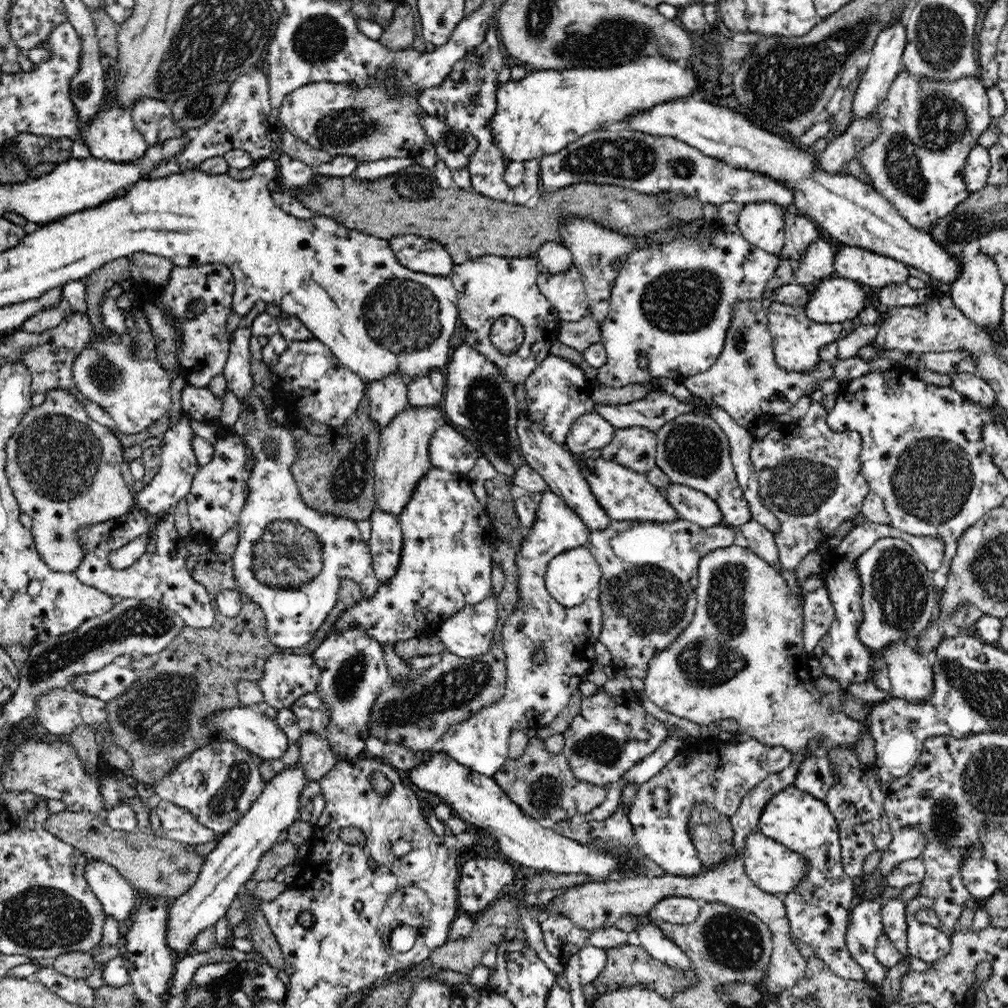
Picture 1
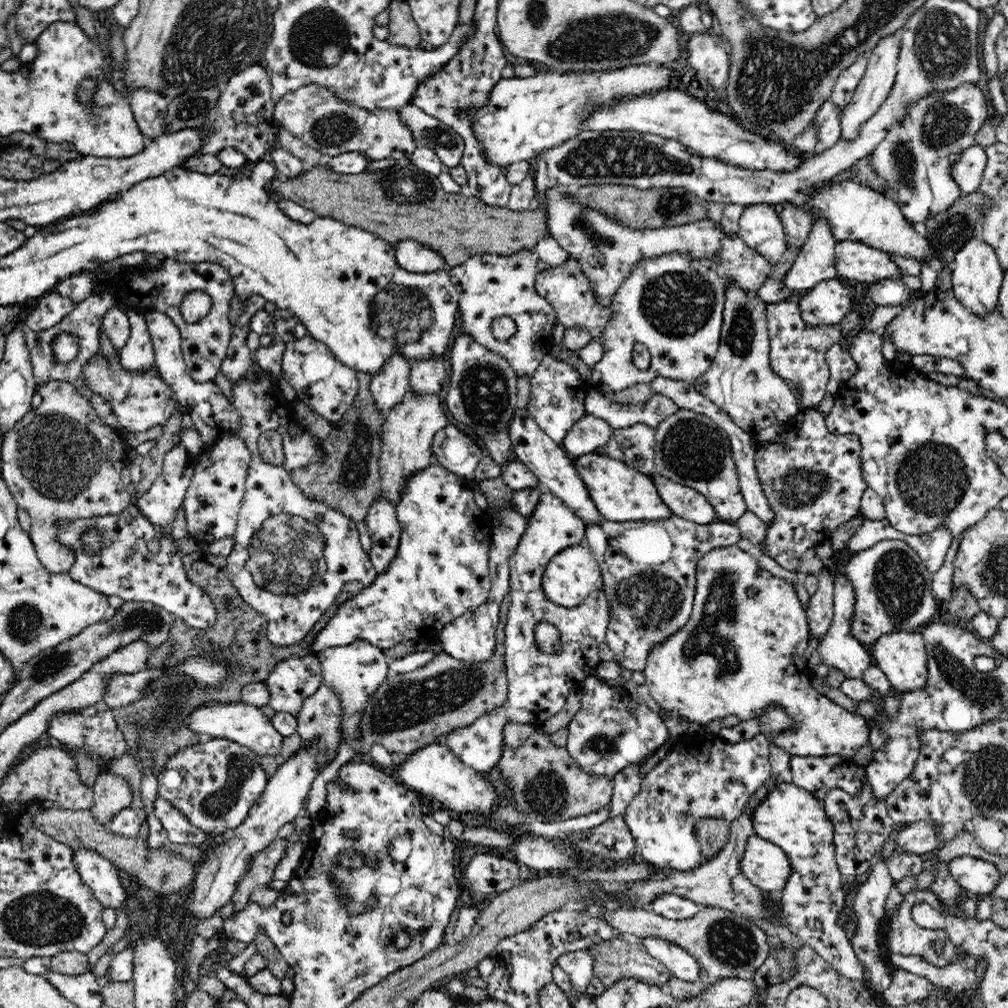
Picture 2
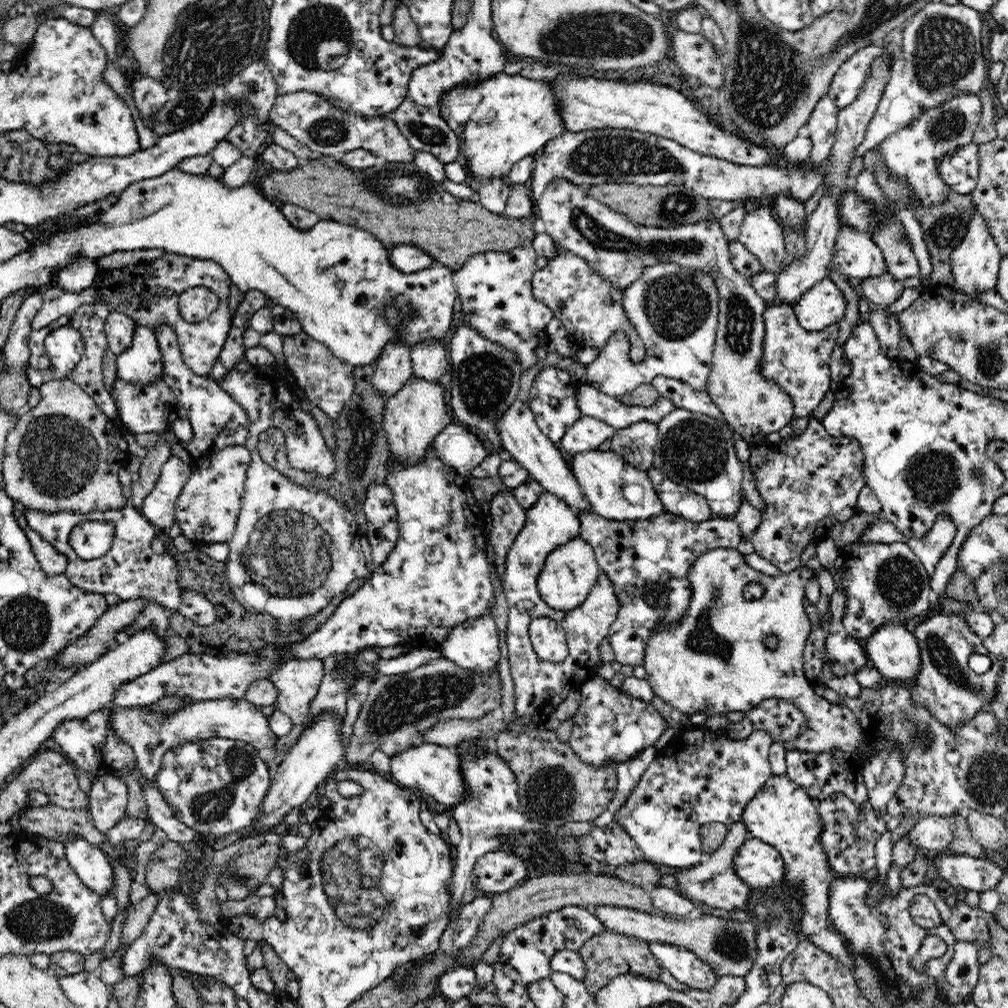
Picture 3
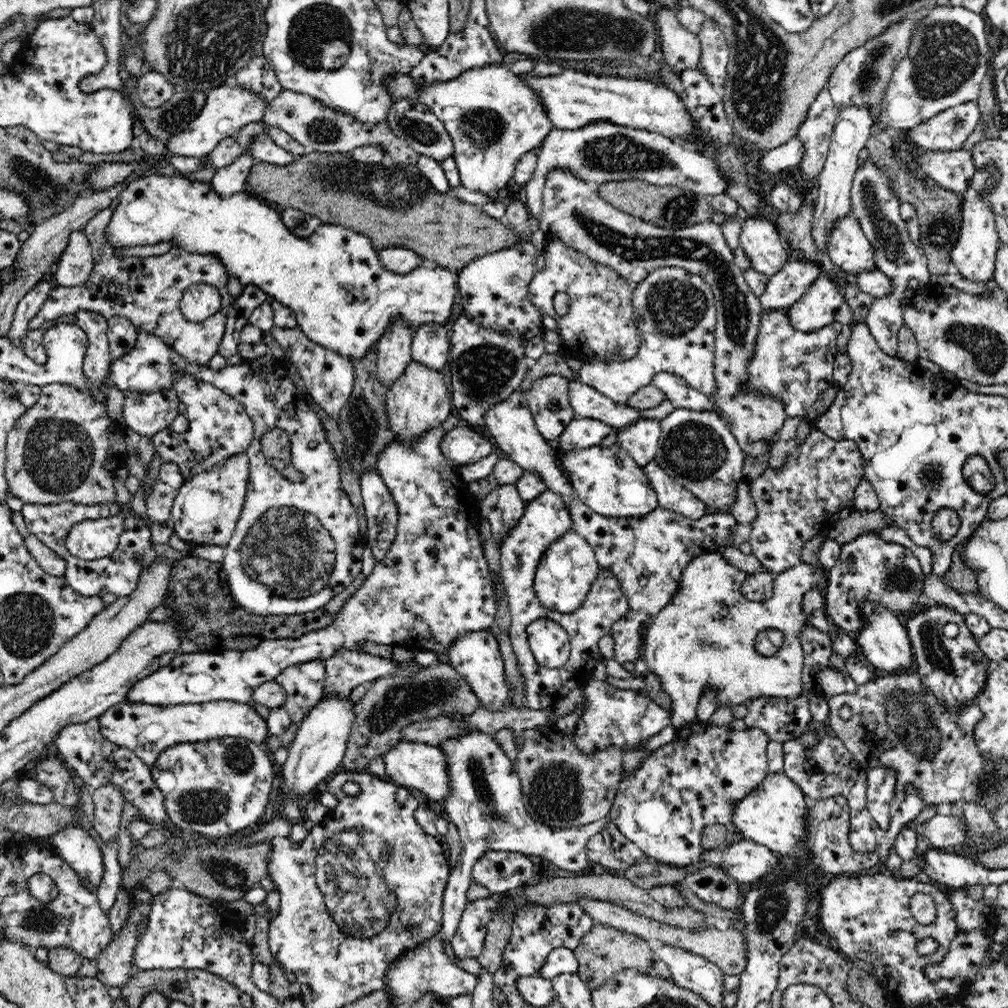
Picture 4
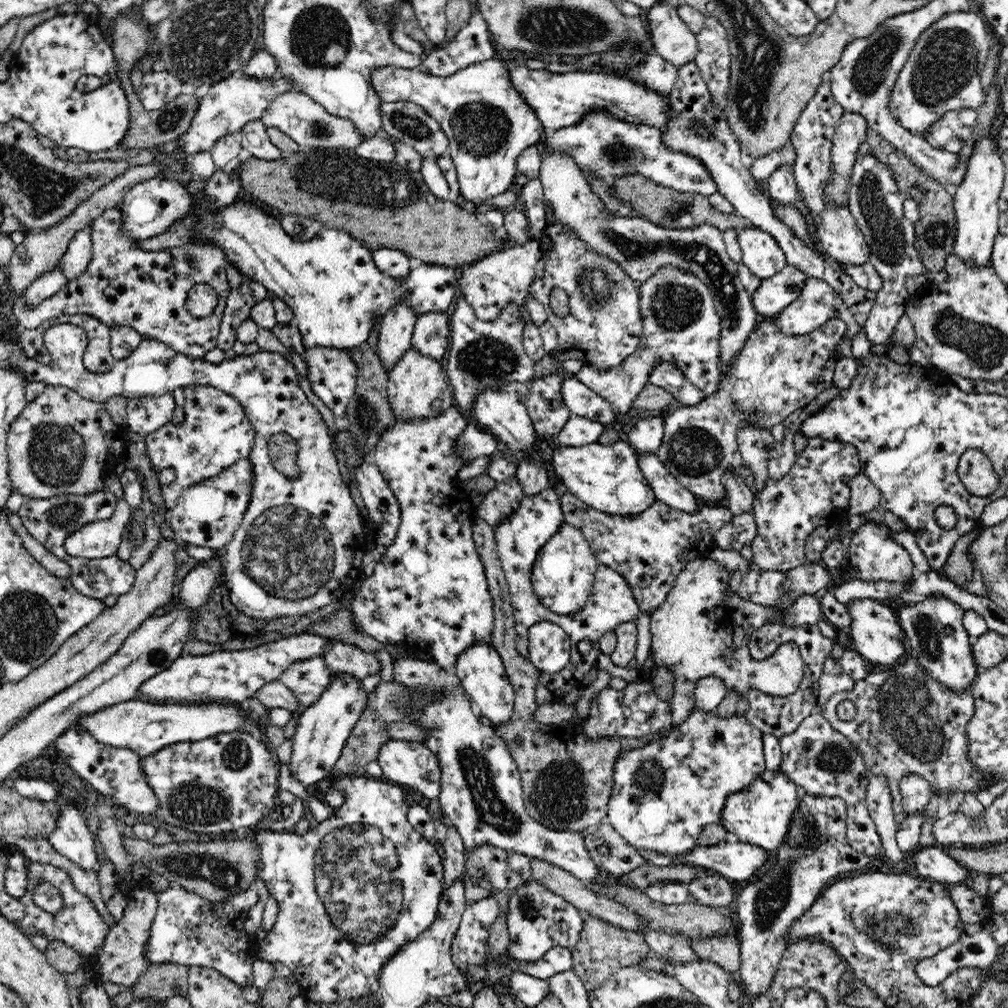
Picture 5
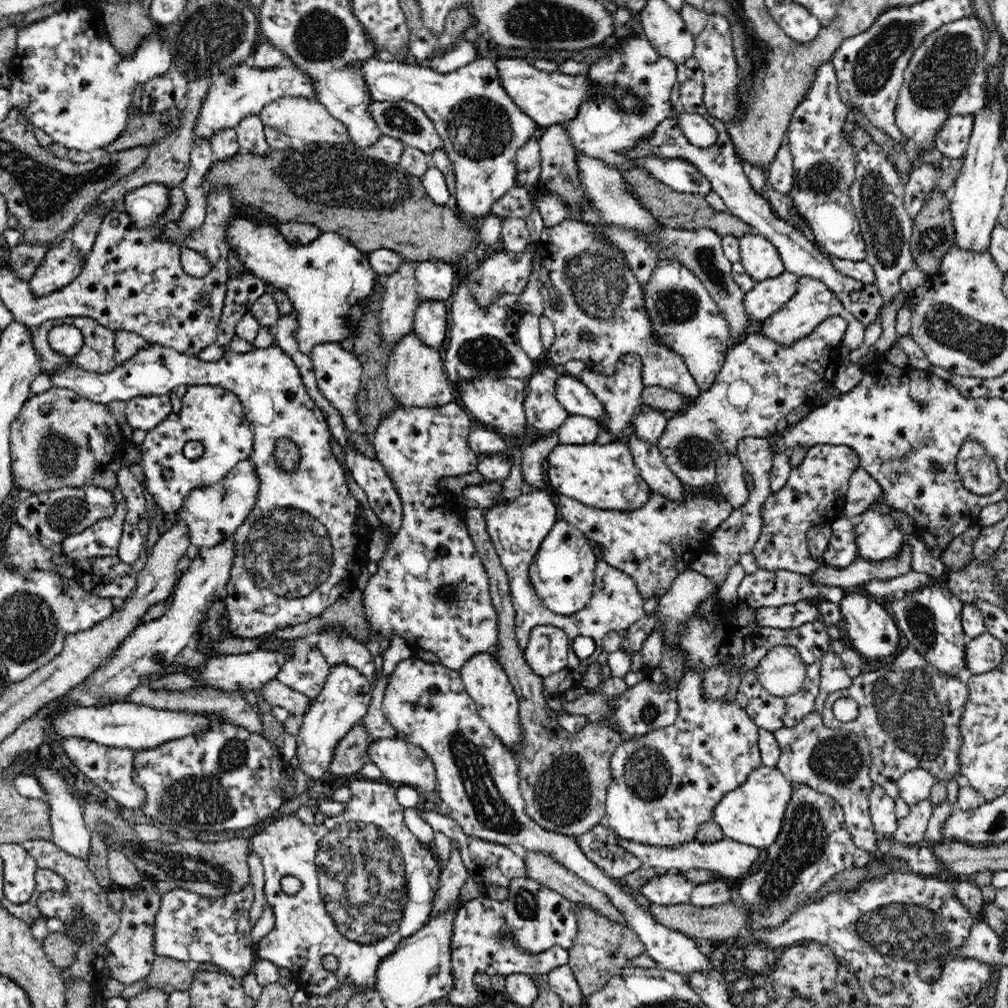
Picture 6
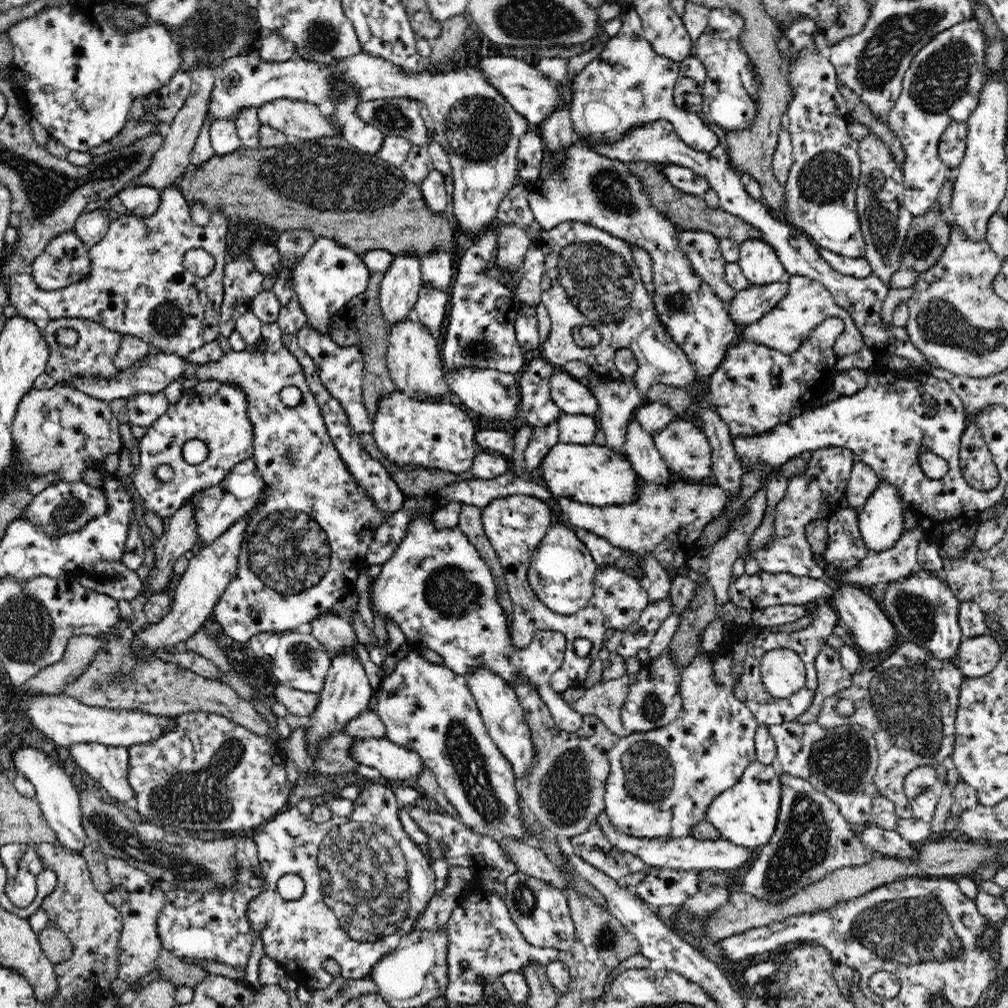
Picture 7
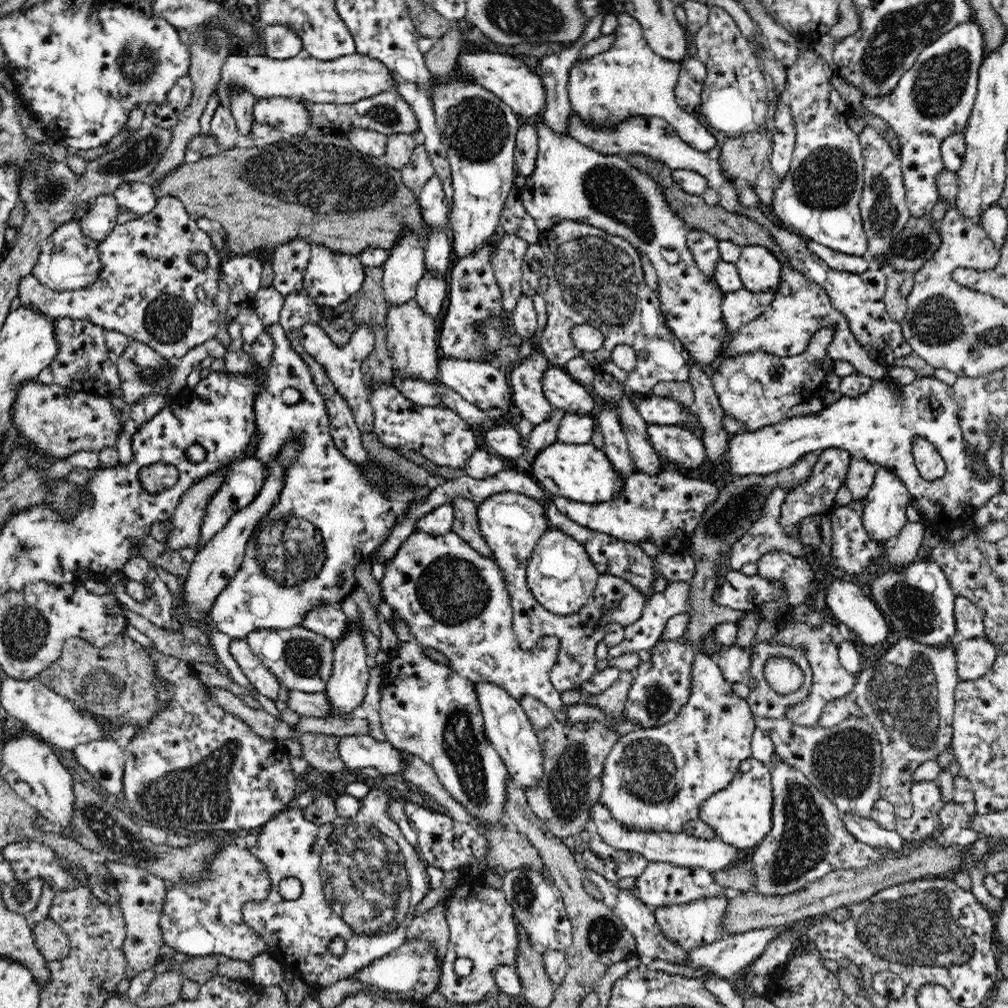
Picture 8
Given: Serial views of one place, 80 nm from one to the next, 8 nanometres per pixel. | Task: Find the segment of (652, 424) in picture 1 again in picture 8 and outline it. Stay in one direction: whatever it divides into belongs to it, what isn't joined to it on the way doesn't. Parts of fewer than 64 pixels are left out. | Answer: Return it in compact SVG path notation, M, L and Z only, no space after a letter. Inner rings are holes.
M550 365L543 374L542 390L547 401L567 413L586 415L594 408L596 396L576 382L564 368Z

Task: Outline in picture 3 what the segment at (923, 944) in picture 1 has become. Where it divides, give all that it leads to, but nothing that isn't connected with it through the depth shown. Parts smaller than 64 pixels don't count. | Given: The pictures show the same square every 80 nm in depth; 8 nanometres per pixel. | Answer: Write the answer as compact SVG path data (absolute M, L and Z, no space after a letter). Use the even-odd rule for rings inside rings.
M838 875L829 886L829 923L846 941L846 946L850 948L852 956L861 955L868 960L877 971L879 981L888 983L888 992L906 983L912 991L916 991L919 995L929 989L936 989L943 996L943 988L937 985L945 982L945 969L954 956L954 946L957 941L952 929L946 925L952 909L946 903L943 893L930 883L923 883L909 888L902 886L895 895L892 895L889 886L886 885L885 897L877 905L868 905L866 903L868 890L870 890L870 881L866 881L861 876ZM917 894L926 895L934 902L943 920L941 925L924 928L914 922L911 915L911 902ZM930 935L940 937L946 944L947 950L940 957L929 959L924 972L919 974L911 966L911 961L924 944L924 939Z

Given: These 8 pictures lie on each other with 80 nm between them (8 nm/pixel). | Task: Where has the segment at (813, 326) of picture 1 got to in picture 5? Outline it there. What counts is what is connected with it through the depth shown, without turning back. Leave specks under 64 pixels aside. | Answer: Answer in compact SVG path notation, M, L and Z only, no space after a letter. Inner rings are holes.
M766 317L757 329L749 334L748 340L741 346L740 352L733 358L727 373L719 380L719 389L705 395L700 404L679 406L677 410L664 418L664 432L660 448L656 455L664 467L698 499L708 505L724 505L726 489L722 476L726 470L738 471L742 466L736 434L751 422L755 428L771 430L772 426L783 422L789 414L811 404L814 398L826 388L835 386L833 374L837 362L834 355L838 342L847 332L847 324L840 318L833 318L810 334L788 336L777 328L774 317Z

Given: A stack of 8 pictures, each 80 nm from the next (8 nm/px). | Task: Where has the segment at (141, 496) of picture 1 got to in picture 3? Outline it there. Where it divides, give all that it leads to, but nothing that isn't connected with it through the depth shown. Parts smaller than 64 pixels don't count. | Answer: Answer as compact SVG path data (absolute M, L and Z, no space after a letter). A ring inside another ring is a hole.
M171 456L161 468L161 476L151 494L143 501L141 514L160 530L171 528L175 523L176 500L194 470L180 458Z

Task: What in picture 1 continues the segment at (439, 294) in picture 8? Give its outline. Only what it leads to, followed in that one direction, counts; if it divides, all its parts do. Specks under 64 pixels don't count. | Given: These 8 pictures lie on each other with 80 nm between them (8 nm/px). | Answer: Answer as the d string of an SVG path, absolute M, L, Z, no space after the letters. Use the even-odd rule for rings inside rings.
M440 367L430 369L425 375L408 382L409 404L414 407L438 405L444 394L444 382L446 375L442 374Z

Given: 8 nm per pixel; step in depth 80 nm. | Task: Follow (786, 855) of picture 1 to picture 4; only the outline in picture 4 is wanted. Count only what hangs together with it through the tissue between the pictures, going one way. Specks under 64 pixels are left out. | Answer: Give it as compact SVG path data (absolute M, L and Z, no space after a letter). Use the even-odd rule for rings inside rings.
M740 840L728 847L701 852L700 864L717 864L742 885L754 884L756 880L772 874L778 864L774 851L752 840Z

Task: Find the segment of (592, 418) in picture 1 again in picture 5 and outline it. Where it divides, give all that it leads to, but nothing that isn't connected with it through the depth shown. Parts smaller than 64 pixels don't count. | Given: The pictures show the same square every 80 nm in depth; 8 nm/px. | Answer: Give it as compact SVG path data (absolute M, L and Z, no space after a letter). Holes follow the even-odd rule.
M573 415L566 421L556 438L562 446L579 447L598 443L602 432L604 432L604 424L601 422Z

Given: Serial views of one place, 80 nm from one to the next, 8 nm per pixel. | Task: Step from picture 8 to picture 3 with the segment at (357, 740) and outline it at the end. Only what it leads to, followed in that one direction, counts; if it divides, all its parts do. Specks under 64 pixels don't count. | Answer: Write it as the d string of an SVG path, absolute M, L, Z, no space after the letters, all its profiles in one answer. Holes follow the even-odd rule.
M422 742L408 748L406 752L392 755L388 777L408 789L425 792L435 798L436 802L449 807L459 803L467 795L457 752L453 748L438 744Z

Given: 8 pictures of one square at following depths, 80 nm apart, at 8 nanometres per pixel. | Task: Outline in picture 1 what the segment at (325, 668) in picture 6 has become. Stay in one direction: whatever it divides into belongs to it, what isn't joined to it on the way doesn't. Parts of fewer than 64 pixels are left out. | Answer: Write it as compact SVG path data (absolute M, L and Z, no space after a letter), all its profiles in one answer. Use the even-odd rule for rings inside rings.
M278 650L276 654L268 656L264 662L264 676L257 681L262 689L264 701L278 710L292 708L292 704L304 696L312 694L318 688L320 682L320 669L311 655L304 654L285 654Z

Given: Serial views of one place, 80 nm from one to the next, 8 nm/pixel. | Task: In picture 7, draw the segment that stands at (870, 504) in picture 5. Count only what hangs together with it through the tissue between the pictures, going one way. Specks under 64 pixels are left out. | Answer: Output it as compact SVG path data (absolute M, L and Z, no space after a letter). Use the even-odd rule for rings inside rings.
M856 461L852 467L845 494L848 499L848 508L858 512L858 508L862 508L866 504L880 482L881 480L870 466Z

